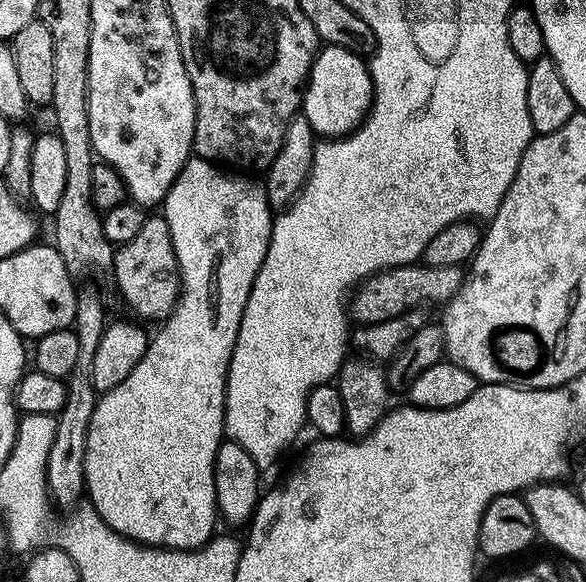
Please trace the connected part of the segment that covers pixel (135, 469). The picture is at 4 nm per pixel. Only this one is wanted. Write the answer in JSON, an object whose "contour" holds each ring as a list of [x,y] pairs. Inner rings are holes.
{"contour":[[[192,156],[187,159],[181,172],[175,178],[174,184],[170,186],[170,190],[161,204],[161,216],[169,224],[169,236],[173,240],[173,252],[177,256],[177,264],[179,265],[179,298],[175,302],[175,307],[170,316],[162,319],[160,326],[163,327],[161,327],[156,334],[153,334],[153,337],[148,341],[145,356],[141,356],[141,364],[137,364],[137,368],[133,368],[133,372],[129,372],[129,376],[125,380],[121,380],[121,384],[117,384],[117,388],[104,390],[99,394],[99,403],[95,405],[93,420],[89,420],[87,451],[85,452],[85,476],[83,477],[86,497],[91,497],[88,498],[90,505],[94,506],[95,511],[101,516],[101,520],[105,520],[105,524],[109,524],[109,528],[113,528],[121,536],[132,538],[135,542],[143,543],[144,546],[161,546],[164,550],[196,550],[199,546],[203,546],[207,542],[210,542],[213,535],[216,533],[215,522],[217,523],[217,507],[215,505],[215,457],[219,451],[219,446],[225,441],[223,417],[225,416],[225,404],[227,403],[227,373],[229,372],[231,357],[233,356],[233,348],[237,344],[237,336],[239,335],[239,329],[241,328],[241,316],[245,312],[245,304],[249,300],[249,292],[253,288],[253,280],[257,280],[257,272],[261,268],[261,264],[265,260],[265,252],[269,248],[269,240],[271,239],[271,223],[273,221],[273,208],[269,204],[264,185],[258,181],[256,183],[253,180],[247,179],[250,178],[247,176],[239,174],[236,174],[237,176],[231,176],[229,174],[232,173],[219,169],[214,165],[214,163],[207,162],[205,159],[198,156]]]}

